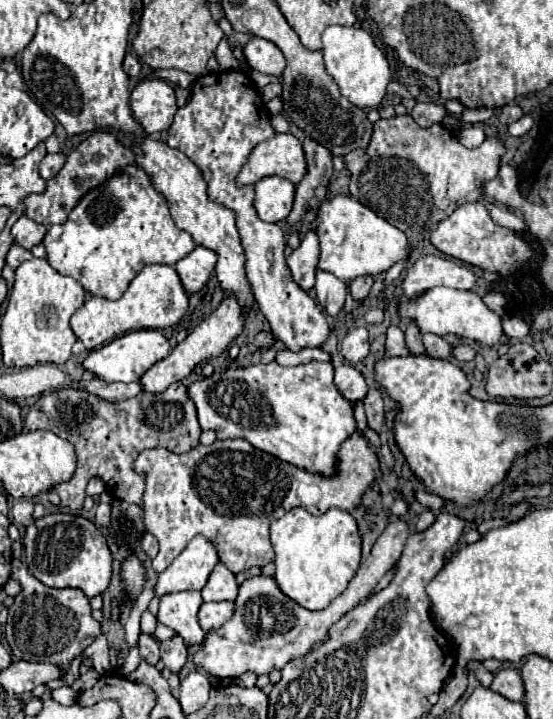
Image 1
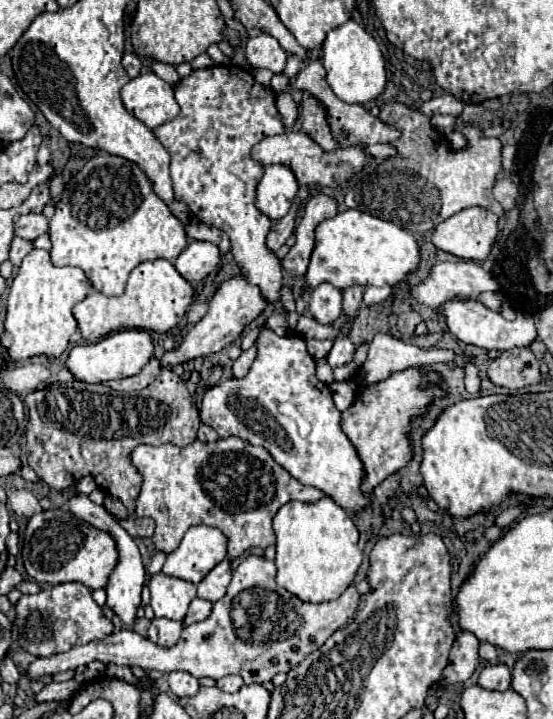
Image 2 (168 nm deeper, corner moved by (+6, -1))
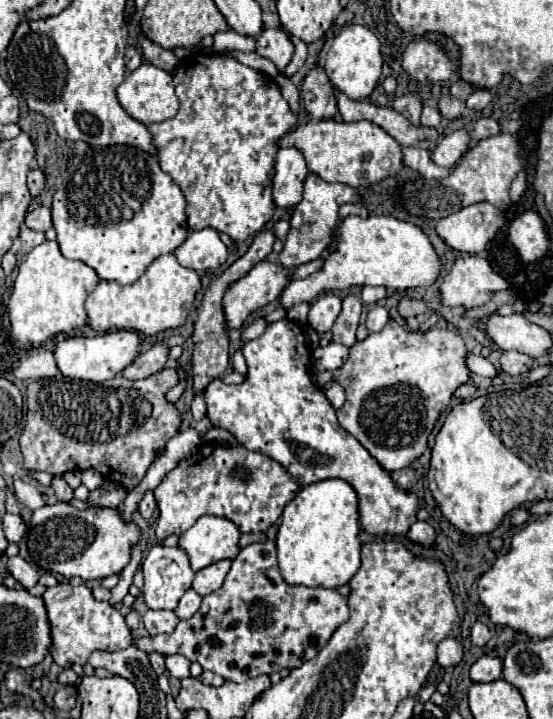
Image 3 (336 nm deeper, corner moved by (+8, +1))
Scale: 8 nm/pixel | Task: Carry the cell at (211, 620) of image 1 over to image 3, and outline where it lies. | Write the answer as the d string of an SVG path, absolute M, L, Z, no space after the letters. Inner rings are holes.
M190 588L190 590L180 598L180 604L178 604L178 608L176 608L174 612L176 612L176 616L178 616L180 620L188 620L188 618L192 618L192 616L198 612L200 604L202 604L202 598L196 594L196 590Z

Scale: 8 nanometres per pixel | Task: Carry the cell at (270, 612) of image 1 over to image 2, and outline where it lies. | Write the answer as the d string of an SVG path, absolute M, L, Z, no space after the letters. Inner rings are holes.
M246 556L234 570L226 596L214 602L212 614L202 622L184 626L184 632L174 646L164 648L134 630L120 630L106 636L104 640L96 640L86 646L74 646L72 650L50 658L38 658L30 664L26 676L52 676L58 672L74 670L92 660L100 660L104 664L114 662L160 672L184 670L196 678L208 676L214 680L228 674L240 674L244 678L244 684L262 684L272 680L278 672L290 672L310 652L318 650L338 628L342 628L354 616L358 600L358 590L354 586L348 586L336 600L320 604L302 602L286 588L276 584L274 560Z

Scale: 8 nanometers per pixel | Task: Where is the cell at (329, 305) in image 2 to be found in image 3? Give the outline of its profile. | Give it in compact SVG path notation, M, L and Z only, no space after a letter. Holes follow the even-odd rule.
M322 294L310 304L310 314L308 314L308 324L318 332L324 334L332 328L336 316L340 314L340 296L336 294Z

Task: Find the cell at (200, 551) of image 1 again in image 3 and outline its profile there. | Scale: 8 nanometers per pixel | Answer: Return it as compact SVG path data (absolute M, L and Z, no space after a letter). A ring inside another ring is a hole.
M202 516L180 536L178 546L190 558L192 570L198 572L218 560L236 558L238 538L240 532L230 520L218 516Z

